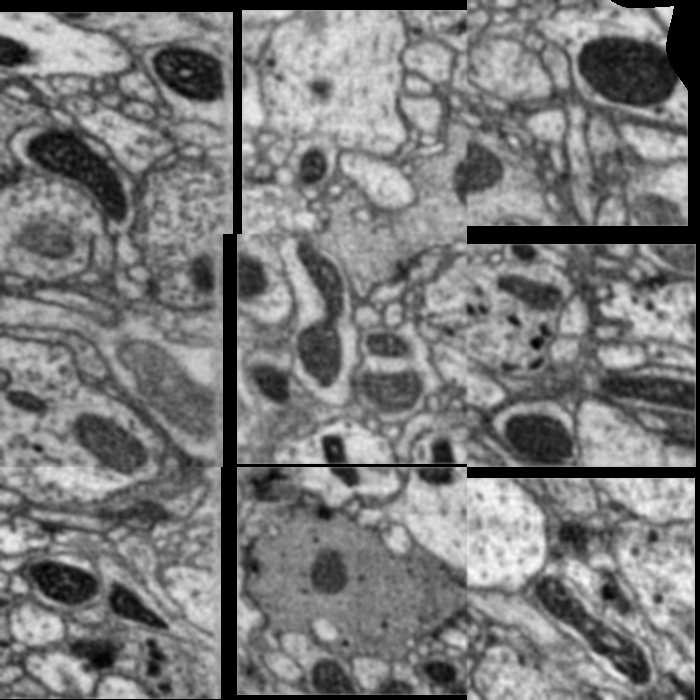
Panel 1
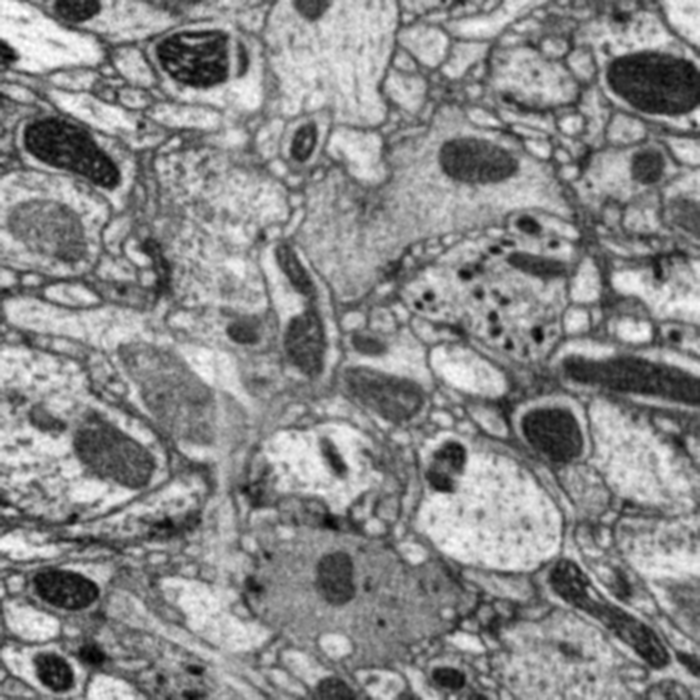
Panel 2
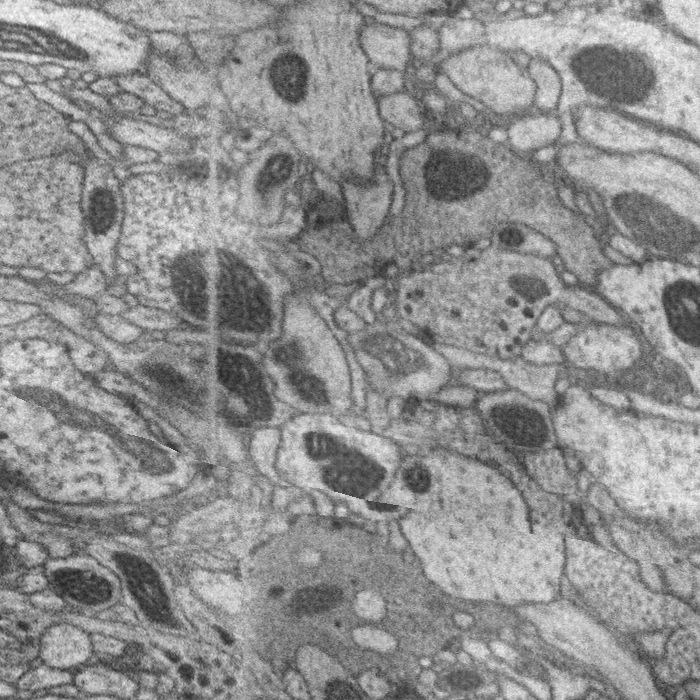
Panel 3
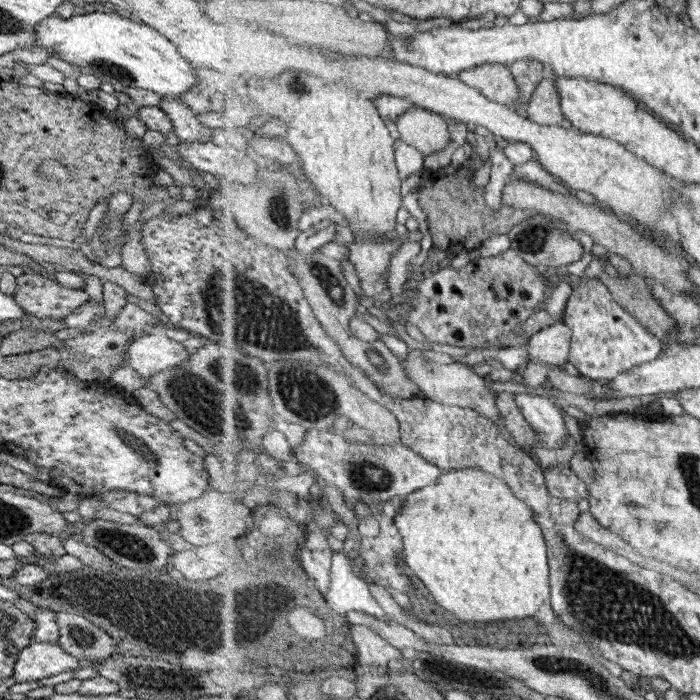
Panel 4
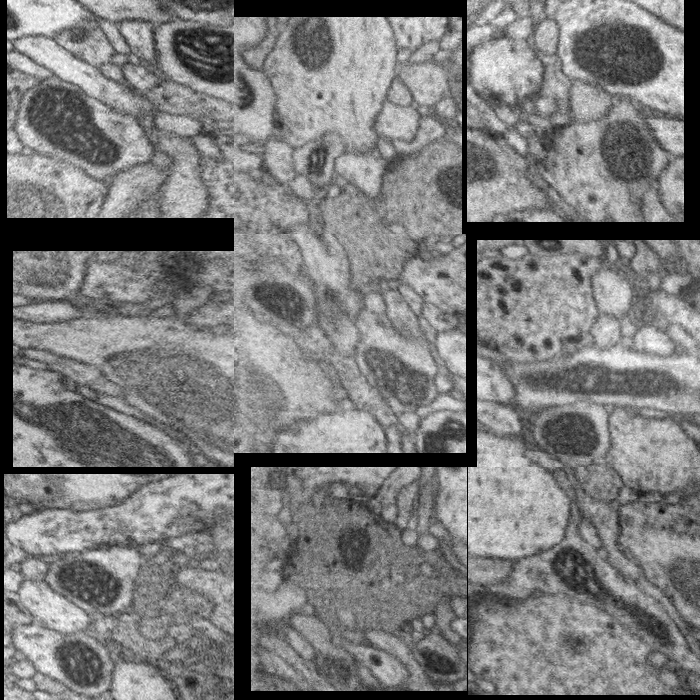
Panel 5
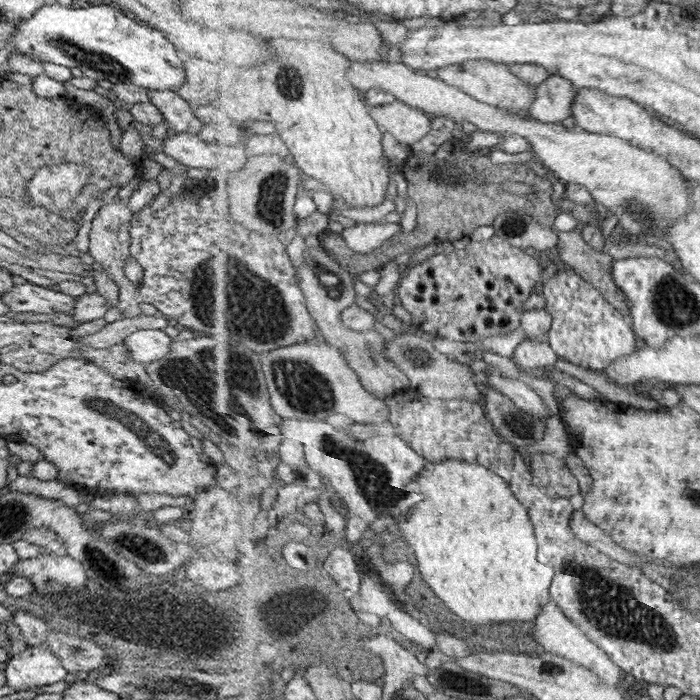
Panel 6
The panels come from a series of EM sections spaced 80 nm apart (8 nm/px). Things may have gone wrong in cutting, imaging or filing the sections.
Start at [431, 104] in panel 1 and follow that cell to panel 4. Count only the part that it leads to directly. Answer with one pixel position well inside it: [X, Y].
[423, 129]

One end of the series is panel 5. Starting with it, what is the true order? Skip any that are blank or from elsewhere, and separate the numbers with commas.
5, 2, 1, 3, 6, 4

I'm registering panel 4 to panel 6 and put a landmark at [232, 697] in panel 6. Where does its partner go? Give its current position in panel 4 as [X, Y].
[212, 692]

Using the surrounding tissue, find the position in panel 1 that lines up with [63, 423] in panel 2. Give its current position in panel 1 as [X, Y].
[41, 402]

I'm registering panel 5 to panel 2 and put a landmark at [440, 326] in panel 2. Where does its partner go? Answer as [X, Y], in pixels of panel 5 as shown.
[449, 319]

